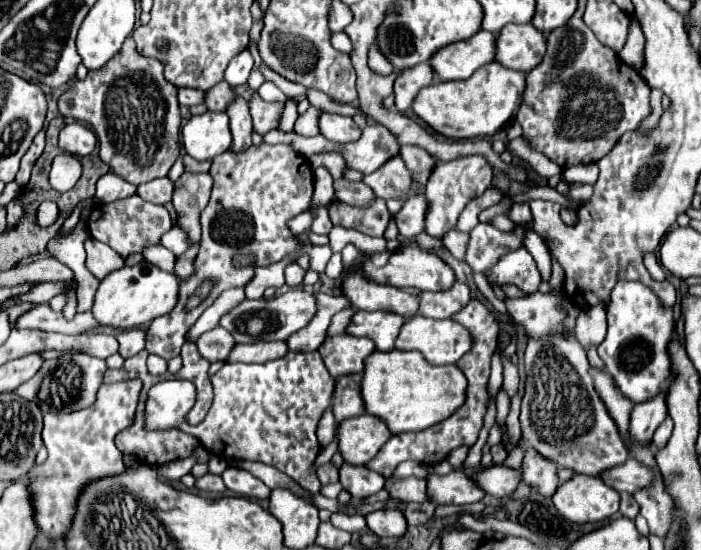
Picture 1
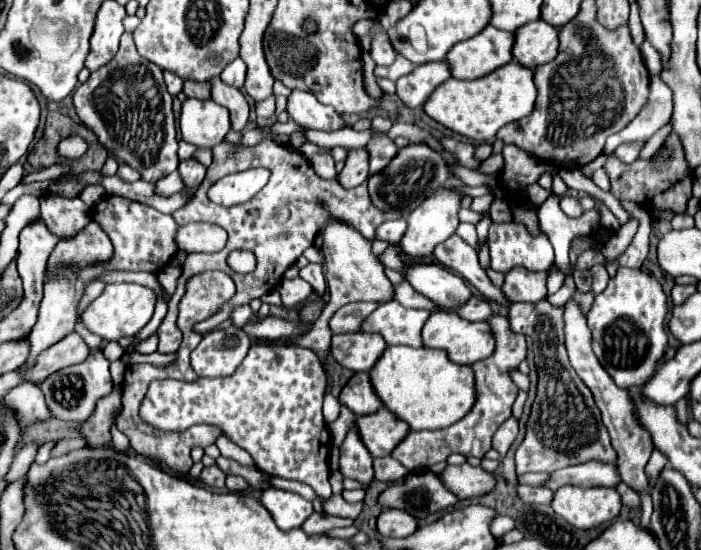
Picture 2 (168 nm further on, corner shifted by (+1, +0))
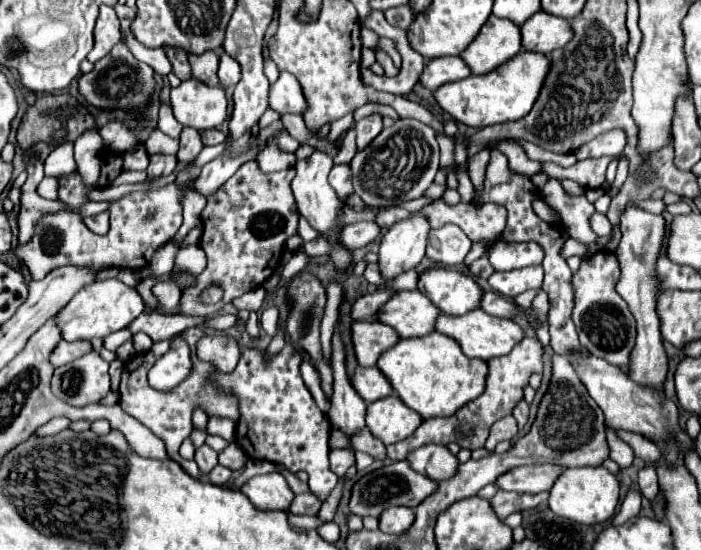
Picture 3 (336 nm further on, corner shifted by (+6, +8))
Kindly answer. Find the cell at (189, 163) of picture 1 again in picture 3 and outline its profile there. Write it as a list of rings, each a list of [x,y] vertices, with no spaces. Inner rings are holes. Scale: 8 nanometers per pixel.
[[[215,128],[201,132],[201,140],[203,140],[203,144],[205,144],[205,146],[223,144],[223,142],[225,142],[225,138],[227,138],[227,136],[225,136],[221,130],[215,130]]]

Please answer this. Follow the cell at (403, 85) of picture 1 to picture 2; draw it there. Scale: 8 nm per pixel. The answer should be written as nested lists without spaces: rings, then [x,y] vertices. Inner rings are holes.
[[[444,60],[420,64],[410,74],[398,79],[396,94],[408,108],[418,108],[434,92],[434,88],[448,78],[450,70]]]

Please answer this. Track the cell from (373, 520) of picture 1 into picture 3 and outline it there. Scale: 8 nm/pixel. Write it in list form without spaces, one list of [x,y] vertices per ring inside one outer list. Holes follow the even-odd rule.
[[[387,508],[379,518],[379,530],[387,534],[403,534],[413,520],[415,516],[411,508]]]

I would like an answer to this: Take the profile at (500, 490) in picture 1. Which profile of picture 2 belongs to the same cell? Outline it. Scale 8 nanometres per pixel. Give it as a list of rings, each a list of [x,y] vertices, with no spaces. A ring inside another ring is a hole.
[[[468,462],[460,466],[448,466],[440,478],[448,482],[448,488],[460,500],[484,496],[496,488],[496,478],[492,472],[486,472],[482,466],[470,466]]]

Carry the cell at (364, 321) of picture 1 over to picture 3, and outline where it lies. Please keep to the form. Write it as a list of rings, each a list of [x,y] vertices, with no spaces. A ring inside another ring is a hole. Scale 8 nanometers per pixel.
[[[403,290],[377,312],[377,318],[393,326],[401,338],[419,338],[435,332],[439,314],[441,310],[423,292]]]

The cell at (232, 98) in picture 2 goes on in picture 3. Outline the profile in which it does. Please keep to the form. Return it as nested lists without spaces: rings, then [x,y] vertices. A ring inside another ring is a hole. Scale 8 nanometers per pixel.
[[[209,50],[205,54],[189,54],[189,64],[191,64],[193,76],[201,82],[207,82],[209,86],[219,84],[217,62],[219,62],[219,54],[213,50]]]

